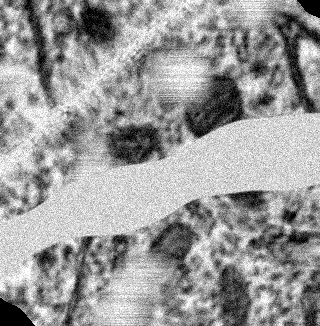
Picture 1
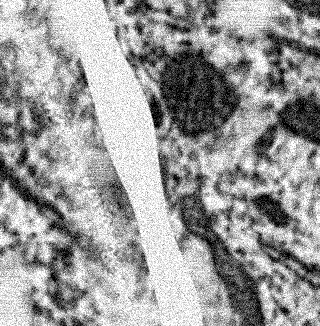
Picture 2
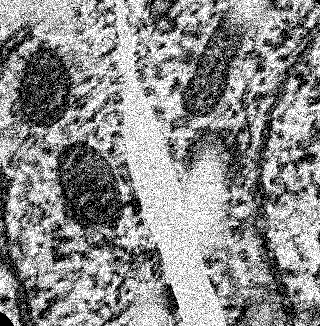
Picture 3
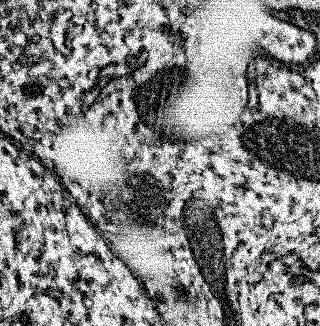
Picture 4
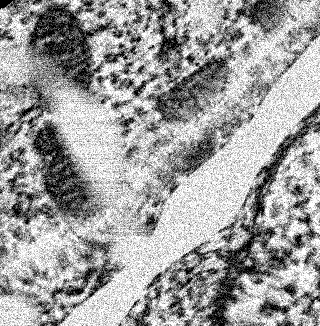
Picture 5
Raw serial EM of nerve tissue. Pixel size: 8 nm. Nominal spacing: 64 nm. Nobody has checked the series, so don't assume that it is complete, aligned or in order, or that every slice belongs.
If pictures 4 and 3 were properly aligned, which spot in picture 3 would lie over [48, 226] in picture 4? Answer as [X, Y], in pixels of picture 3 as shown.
[302, 201]

